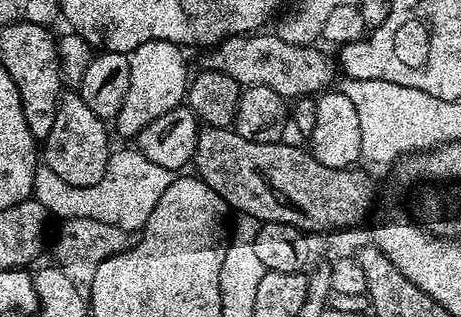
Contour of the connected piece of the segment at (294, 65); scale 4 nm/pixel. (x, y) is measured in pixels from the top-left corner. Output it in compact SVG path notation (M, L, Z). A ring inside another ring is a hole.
M251 33L249 35L234 35L231 39L225 39L223 43L209 48L205 52L205 70L219 71L228 77L232 77L232 81L236 81L239 88L242 89L247 87L267 87L268 89L272 89L272 93L280 93L282 98L287 101L317 96L319 93L325 92L333 84L330 82L334 79L334 71L336 75L336 63L331 56L329 59L324 52L317 51L317 46L289 43L288 41L284 41L276 33L266 34Z

